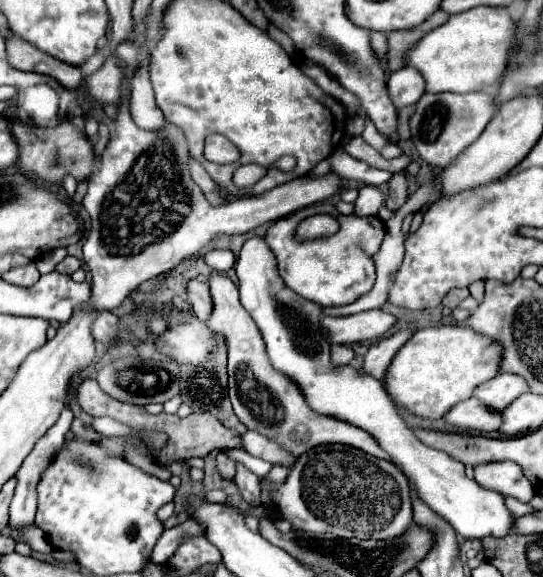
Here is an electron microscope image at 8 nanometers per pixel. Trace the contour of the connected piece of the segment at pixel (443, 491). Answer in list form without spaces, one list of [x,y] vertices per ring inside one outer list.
[[[253,236],[243,244],[235,262],[235,272],[239,278],[241,304],[251,314],[263,336],[271,366],[297,384],[313,412],[333,416],[369,432],[415,486],[417,498],[445,518],[457,534],[479,540],[485,536],[503,538],[509,534],[513,516],[505,508],[499,492],[487,490],[467,478],[465,466],[459,460],[423,444],[393,406],[381,380],[353,368],[351,364],[335,366],[331,362],[329,342],[317,326],[321,306],[301,298],[285,286],[283,278],[277,274],[277,262],[263,238]]]

